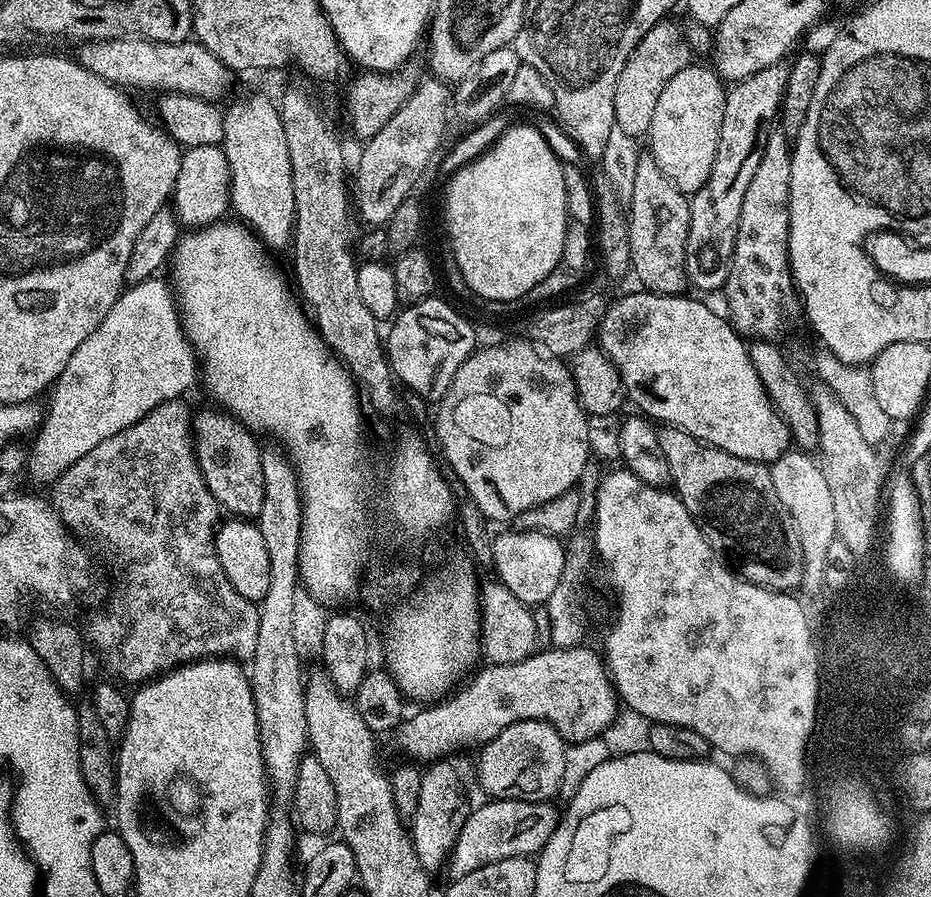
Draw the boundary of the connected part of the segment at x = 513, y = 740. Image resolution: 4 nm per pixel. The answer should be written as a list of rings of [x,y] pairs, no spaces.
[[[523,720],[517,724],[506,726],[502,734],[498,734],[479,749],[480,751],[480,784],[489,793],[489,797],[497,800],[542,800],[553,799],[552,795],[560,792],[562,782],[563,752],[565,740],[557,734],[556,729],[542,720]]]

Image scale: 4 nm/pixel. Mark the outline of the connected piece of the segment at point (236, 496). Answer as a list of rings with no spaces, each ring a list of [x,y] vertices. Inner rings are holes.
[[[219,407],[204,408],[200,413],[192,416],[192,444],[196,448],[196,461],[202,472],[202,478],[214,494],[216,503],[229,517],[241,520],[255,521],[262,510],[262,498],[264,497],[264,487],[262,486],[262,444],[259,444],[252,429],[231,416],[230,413],[221,410]]]

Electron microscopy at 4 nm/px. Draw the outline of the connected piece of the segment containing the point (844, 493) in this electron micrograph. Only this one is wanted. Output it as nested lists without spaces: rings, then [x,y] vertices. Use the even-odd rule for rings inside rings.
[[[816,382],[813,383],[813,388],[810,388],[810,399],[812,401],[812,405],[814,406],[814,410],[816,411],[816,430],[818,433],[818,453],[820,452],[820,456],[818,455],[818,463],[820,465],[820,469],[822,470],[822,478],[826,478],[826,487],[830,489],[830,499],[832,505],[834,506],[834,522],[836,523],[836,535],[838,539],[841,540],[846,546],[850,546],[850,550],[852,551],[852,555],[857,558],[863,558],[864,555],[867,554],[868,551],[872,548],[872,535],[875,534],[876,528],[878,532],[878,517],[882,512],[882,489],[885,487],[886,481],[886,472],[880,469],[880,460],[876,457],[877,449],[868,445],[864,438],[862,438],[861,431],[858,430],[858,424],[854,422],[854,418],[850,416],[850,412],[842,406],[842,402],[835,397],[827,386],[822,383]]]

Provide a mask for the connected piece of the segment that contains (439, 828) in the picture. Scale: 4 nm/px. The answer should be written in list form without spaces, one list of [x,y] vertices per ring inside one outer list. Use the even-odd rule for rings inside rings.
[[[433,761],[421,773],[420,795],[416,812],[410,821],[410,835],[418,860],[430,874],[447,863],[447,858],[457,840],[468,813],[466,798],[457,770],[451,761]]]

